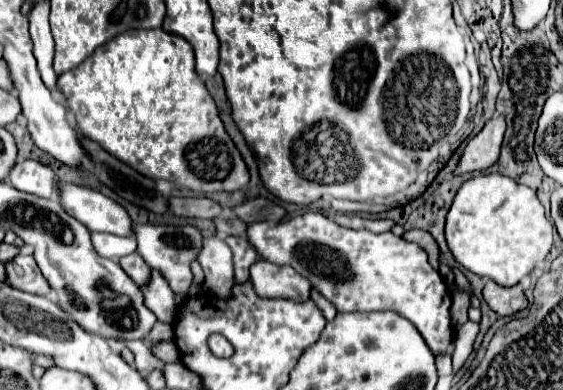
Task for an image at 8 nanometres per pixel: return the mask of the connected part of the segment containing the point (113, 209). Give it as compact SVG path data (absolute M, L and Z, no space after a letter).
M60 183L60 203L68 215L82 221L90 231L102 231L120 237L130 237L134 233L132 219L128 217L126 209L100 191L72 183Z

